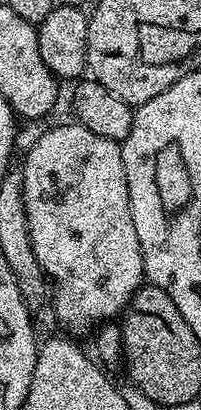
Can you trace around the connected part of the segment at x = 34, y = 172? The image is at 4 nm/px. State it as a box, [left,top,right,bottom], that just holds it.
[19,124,146,330]

